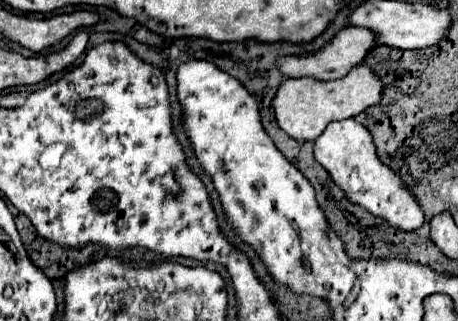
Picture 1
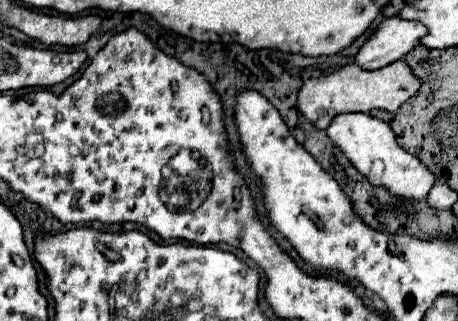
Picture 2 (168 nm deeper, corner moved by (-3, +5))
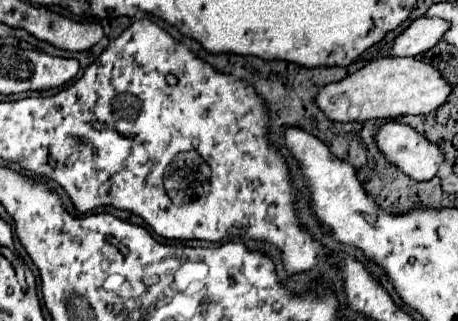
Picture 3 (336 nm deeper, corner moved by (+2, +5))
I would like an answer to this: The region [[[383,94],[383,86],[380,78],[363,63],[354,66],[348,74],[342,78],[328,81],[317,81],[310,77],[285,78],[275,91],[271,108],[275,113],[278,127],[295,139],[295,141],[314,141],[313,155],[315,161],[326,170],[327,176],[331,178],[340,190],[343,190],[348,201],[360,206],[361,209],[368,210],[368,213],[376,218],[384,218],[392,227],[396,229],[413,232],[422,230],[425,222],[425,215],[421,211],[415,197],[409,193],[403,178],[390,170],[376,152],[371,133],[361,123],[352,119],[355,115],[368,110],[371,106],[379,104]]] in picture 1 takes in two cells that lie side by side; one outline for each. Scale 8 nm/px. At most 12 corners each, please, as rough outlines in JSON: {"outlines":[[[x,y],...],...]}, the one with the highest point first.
{"outlines":[[[363,63],[342,78],[285,78],[271,108],[295,141],[379,104]],[[352,118],[331,122],[315,161],[348,201],[396,229],[425,215]]]}

